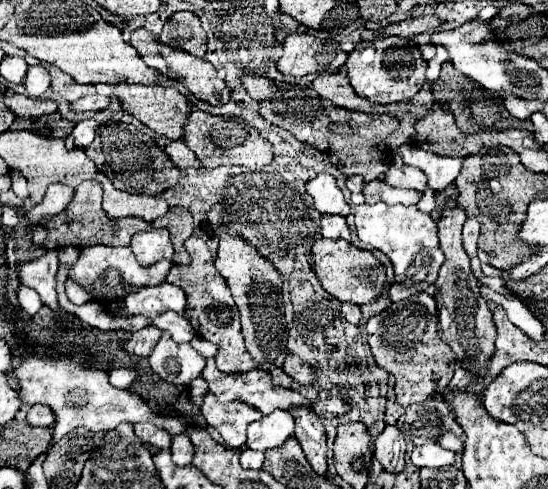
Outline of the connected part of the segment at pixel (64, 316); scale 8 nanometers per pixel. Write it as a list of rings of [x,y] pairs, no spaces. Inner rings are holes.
[[[49,250],[45,252],[41,258],[35,258],[27,264],[23,264],[19,268],[19,278],[25,286],[31,286],[39,292],[41,300],[45,306],[51,308],[53,312],[53,320],[57,326],[61,328],[69,328],[69,324],[75,320],[73,314],[63,312],[57,300],[57,268],[59,268],[59,258],[57,258],[57,250]]]

